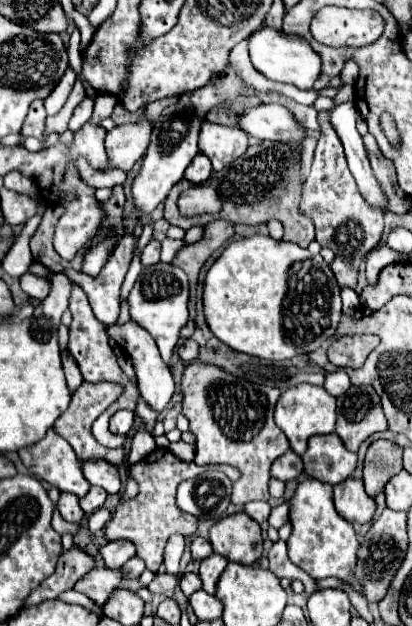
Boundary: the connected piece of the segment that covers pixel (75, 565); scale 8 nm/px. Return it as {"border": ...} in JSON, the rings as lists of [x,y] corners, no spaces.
{"border":[[[72,545],[72,549],[60,553],[56,571],[30,593],[30,597],[24,601],[24,607],[38,605],[40,601],[46,599],[56,599],[62,591],[72,589],[74,583],[84,575],[88,575],[88,571],[92,569],[94,569],[94,557],[82,551],[80,547]]]}

